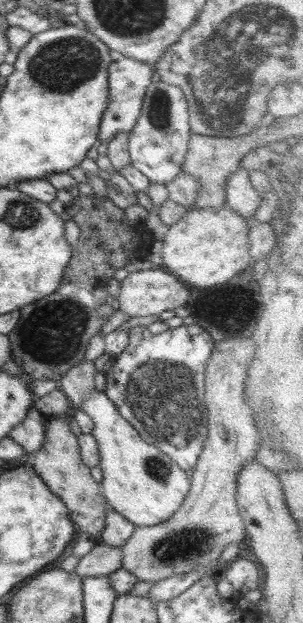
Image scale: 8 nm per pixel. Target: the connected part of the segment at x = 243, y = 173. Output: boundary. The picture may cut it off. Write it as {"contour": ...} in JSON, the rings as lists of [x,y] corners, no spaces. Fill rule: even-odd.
{"contour":[[[240,166],[228,176],[226,199],[226,205],[235,214],[239,214],[241,218],[247,220],[255,216],[257,209],[261,205],[262,197],[252,187],[247,169]]]}

